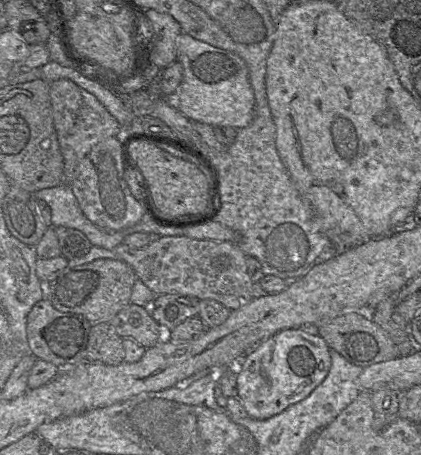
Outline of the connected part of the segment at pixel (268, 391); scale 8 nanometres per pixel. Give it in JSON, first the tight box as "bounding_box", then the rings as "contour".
{"bounding_box":[237,325,331,420],"contour":[[[316,325],[282,330],[242,359],[242,366],[237,374],[237,398],[248,417],[256,420],[269,419],[308,397],[323,382],[331,366],[330,348],[317,331]]]}

